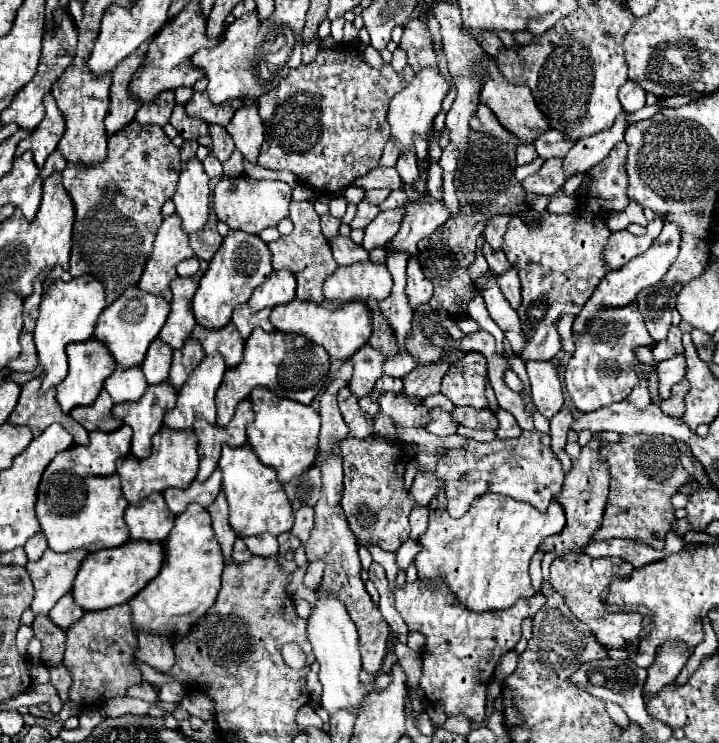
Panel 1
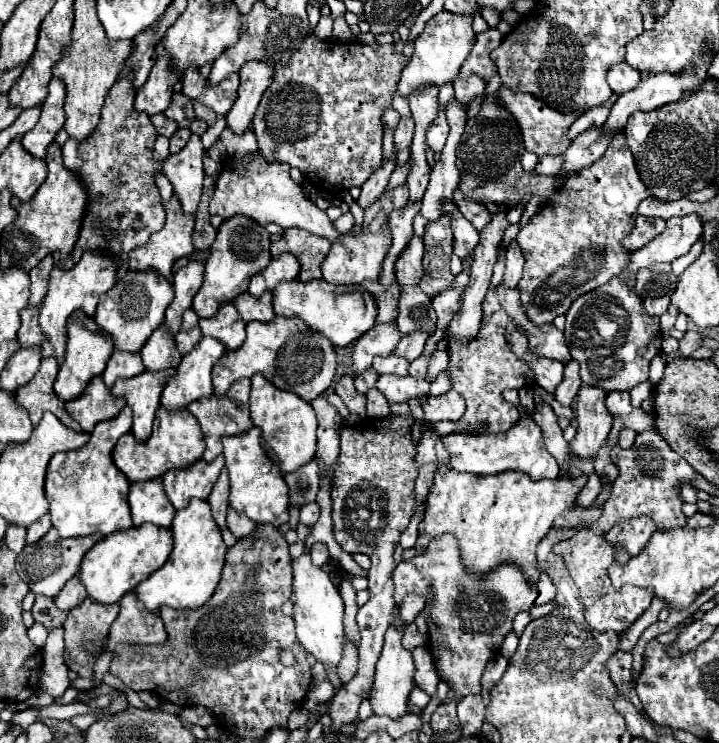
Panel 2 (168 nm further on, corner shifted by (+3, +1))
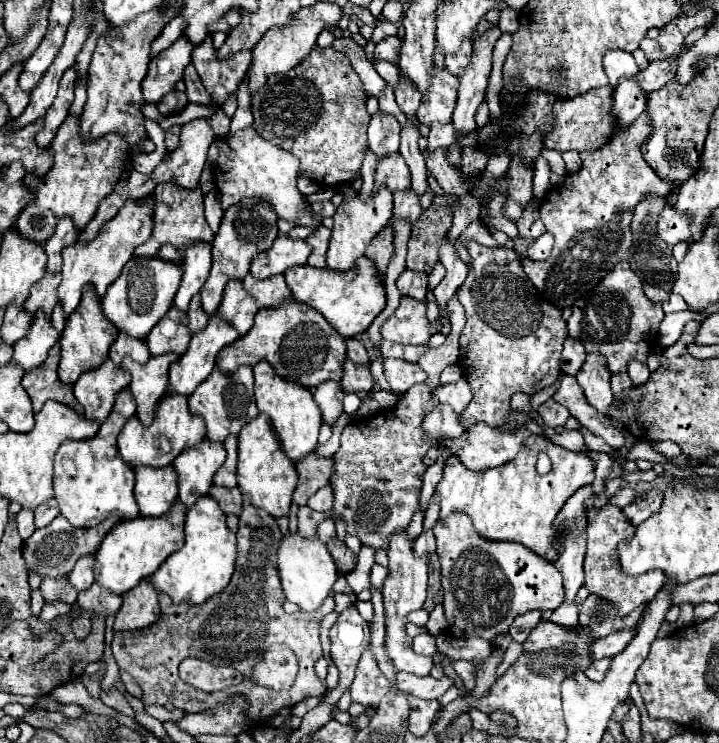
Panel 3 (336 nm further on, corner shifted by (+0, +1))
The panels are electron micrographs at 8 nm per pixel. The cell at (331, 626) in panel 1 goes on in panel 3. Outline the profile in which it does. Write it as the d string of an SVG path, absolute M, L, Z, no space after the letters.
M297 532L283 536L279 552L277 552L277 570L279 570L281 586L283 586L287 600L297 604L301 612L309 612L309 614L315 612L323 604L323 600L331 592L331 586L337 580L335 562L327 546L319 540L317 534L311 538L303 538Z

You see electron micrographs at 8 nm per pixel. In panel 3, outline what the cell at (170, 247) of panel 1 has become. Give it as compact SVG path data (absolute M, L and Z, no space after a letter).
M163 182L163 184L157 184L153 196L155 196L155 230L143 246L135 248L137 256L157 256L159 246L165 242L173 244L175 248L179 248L183 244L193 244L197 240L213 242L215 234L207 226L207 220L203 214L203 192L201 192L201 188L187 190L187 188L181 188L173 182Z

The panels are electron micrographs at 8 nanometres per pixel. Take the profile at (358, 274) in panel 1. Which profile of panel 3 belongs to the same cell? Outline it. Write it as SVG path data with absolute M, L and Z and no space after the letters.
M379 188L379 192L371 194L369 198L361 198L359 194L351 198L343 198L343 202L337 206L337 212L333 216L333 230L327 250L327 268L331 270L349 270L355 266L355 262L363 256L369 242L389 224L393 216L393 192L389 188Z

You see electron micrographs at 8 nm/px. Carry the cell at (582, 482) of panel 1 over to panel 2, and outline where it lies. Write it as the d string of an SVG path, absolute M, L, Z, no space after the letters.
M584 384L580 386L576 404L578 434L570 442L570 450L582 460L594 460L600 448L608 442L612 416L604 412L604 400L606 396L600 392L600 388L584 388Z

